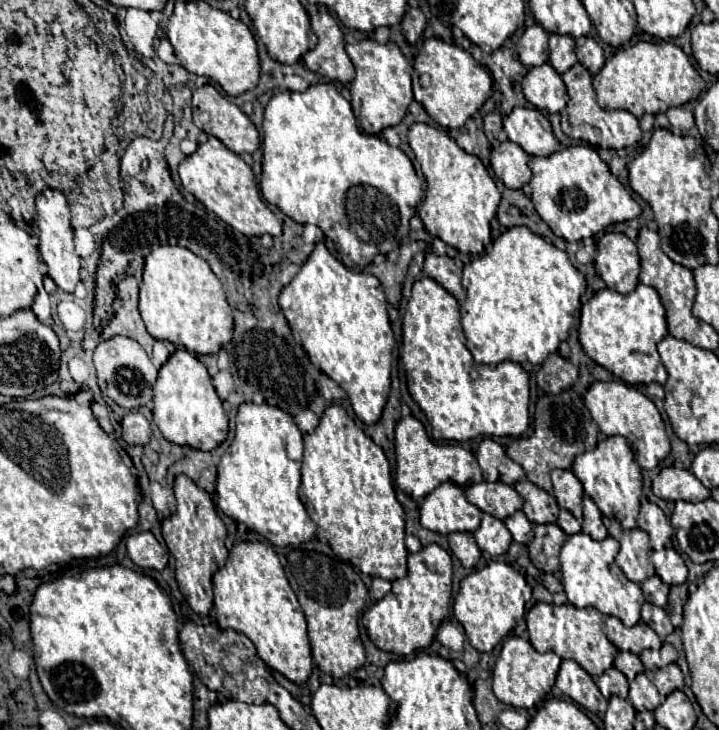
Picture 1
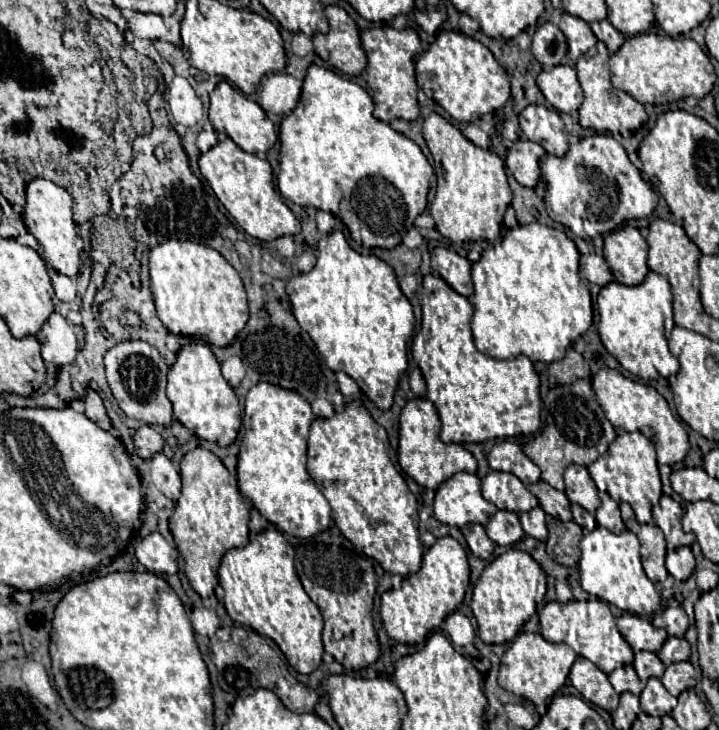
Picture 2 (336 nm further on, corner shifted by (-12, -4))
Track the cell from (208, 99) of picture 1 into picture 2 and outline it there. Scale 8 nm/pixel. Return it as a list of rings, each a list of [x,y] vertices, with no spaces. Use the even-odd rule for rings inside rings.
[[[220,81],[216,89],[210,93],[210,123],[216,129],[216,133],[228,135],[240,149],[248,153],[266,153],[272,149],[272,145],[278,139],[278,133],[272,125],[272,121],[266,117],[262,107],[250,99],[246,99],[236,87],[232,87],[228,81]]]

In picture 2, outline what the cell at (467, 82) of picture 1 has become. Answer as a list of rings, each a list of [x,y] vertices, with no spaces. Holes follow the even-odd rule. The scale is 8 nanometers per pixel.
[[[440,31],[430,49],[416,61],[416,81],[426,97],[434,99],[444,111],[460,121],[470,123],[484,113],[498,111],[510,97],[510,81],[490,49],[460,31]]]

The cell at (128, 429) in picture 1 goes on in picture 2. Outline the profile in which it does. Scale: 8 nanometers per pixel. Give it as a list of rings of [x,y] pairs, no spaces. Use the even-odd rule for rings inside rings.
[[[142,425],[140,429],[136,429],[134,433],[134,445],[136,445],[136,453],[142,459],[150,459],[154,453],[160,453],[164,447],[164,439],[158,431],[154,431],[150,425]]]

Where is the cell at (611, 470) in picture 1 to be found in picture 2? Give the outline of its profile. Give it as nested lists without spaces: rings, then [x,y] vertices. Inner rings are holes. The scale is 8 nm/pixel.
[[[640,431],[618,433],[612,447],[608,447],[608,451],[588,467],[588,473],[592,475],[598,491],[608,491],[616,503],[630,503],[638,523],[652,523],[652,505],[662,495],[662,483],[658,475],[656,451],[648,437]]]

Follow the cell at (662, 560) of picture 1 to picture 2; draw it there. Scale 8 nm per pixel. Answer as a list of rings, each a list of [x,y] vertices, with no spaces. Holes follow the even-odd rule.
[[[680,547],[676,551],[670,551],[666,555],[666,569],[674,579],[686,581],[694,571],[694,555],[690,547]]]

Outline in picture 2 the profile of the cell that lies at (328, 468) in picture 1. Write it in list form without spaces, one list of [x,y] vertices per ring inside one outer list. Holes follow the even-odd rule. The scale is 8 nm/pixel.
[[[352,401],[342,413],[328,419],[316,419],[310,427],[308,439],[308,473],[328,499],[332,507],[332,519],[342,535],[356,547],[356,551],[372,557],[384,571],[394,575],[414,575],[420,569],[424,547],[418,539],[418,507],[416,497],[410,493],[404,477],[398,473],[388,455],[388,435],[380,427],[362,401]]]

